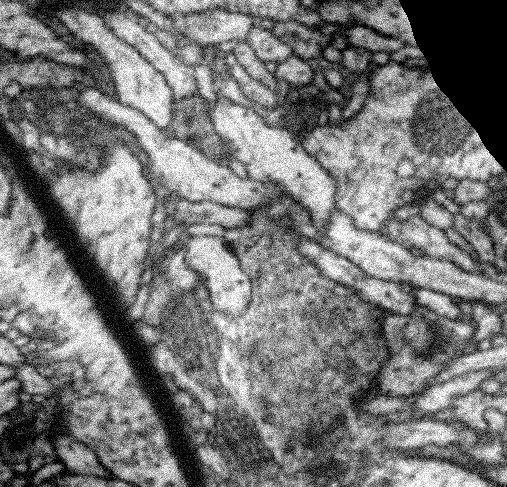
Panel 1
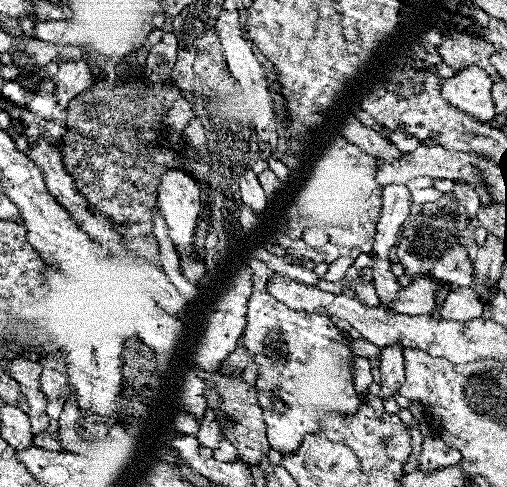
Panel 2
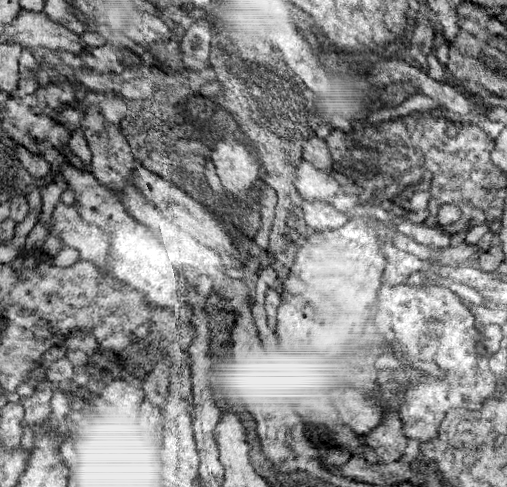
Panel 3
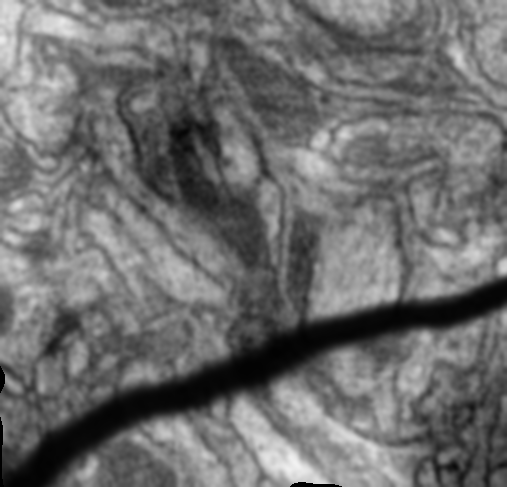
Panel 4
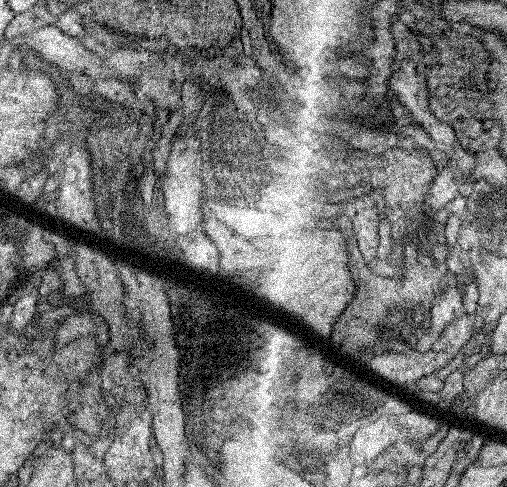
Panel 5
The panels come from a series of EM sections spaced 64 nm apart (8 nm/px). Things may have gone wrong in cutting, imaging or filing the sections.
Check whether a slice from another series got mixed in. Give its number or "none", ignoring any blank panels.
none

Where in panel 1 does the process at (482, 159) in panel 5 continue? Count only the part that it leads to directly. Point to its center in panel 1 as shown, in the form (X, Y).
(3, 472)

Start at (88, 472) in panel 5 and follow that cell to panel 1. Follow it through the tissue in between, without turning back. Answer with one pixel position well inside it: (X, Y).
(268, 47)

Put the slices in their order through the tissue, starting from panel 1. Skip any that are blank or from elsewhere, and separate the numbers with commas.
1, 2, 3, 4, 5

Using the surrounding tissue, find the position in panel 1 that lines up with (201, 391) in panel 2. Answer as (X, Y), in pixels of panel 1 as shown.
(52, 154)

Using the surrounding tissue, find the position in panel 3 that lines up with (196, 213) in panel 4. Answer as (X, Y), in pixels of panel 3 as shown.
(186, 192)

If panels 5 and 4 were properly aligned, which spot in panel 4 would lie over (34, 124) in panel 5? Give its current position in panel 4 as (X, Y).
(68, 109)

